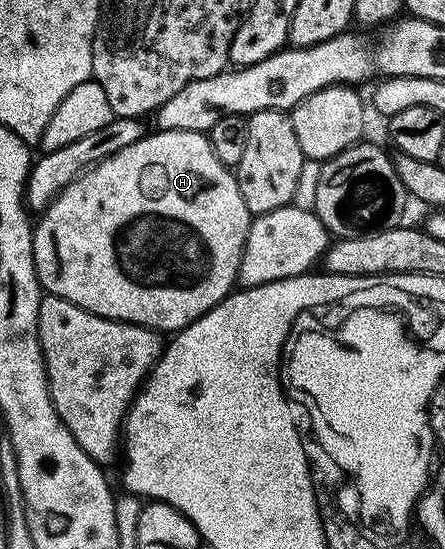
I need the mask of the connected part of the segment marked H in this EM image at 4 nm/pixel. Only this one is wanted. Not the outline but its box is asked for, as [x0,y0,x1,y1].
[34,130,253,334]

